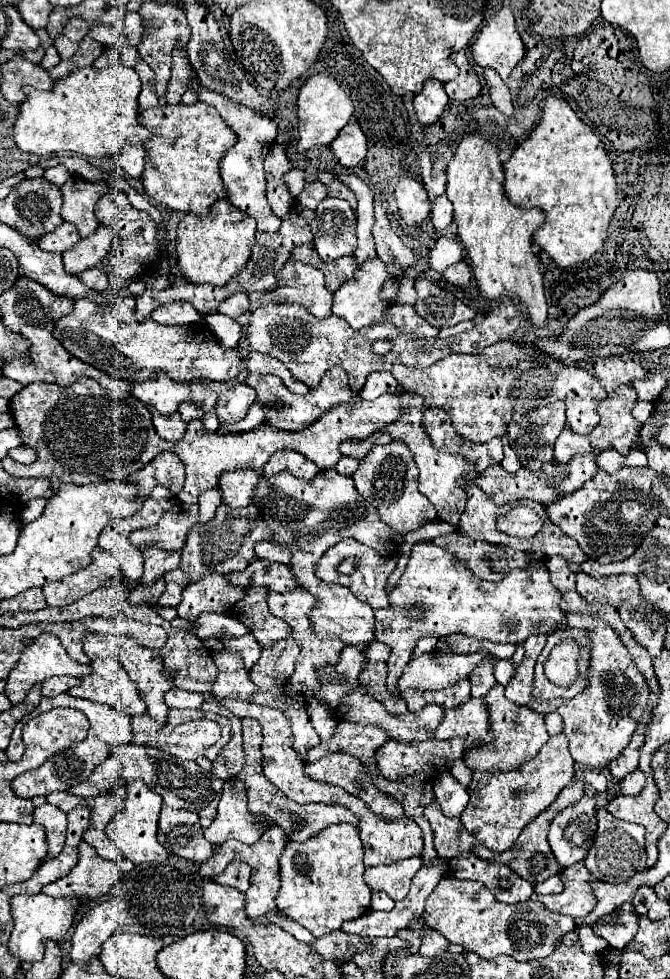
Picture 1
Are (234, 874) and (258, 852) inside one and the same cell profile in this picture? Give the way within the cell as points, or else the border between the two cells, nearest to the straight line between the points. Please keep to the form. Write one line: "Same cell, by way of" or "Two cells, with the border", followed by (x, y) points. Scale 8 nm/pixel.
Two cells, with the border (212, 878), (220, 875), (231, 861), (246, 863), (251, 866), (252, 871), (249, 888), (244, 893)

